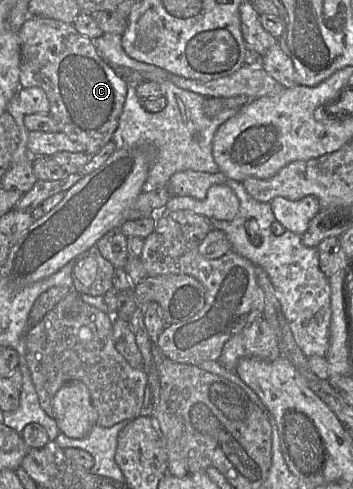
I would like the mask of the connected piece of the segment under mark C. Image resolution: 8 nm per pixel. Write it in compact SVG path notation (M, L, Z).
M28 17L17 32L20 39L20 85L40 87L49 99L50 116L72 141L82 144L89 156L112 140L123 110L128 83L117 70L100 57L91 39L77 32L72 24L40 17Z

